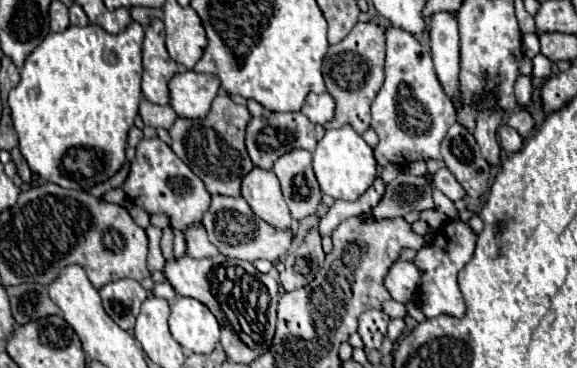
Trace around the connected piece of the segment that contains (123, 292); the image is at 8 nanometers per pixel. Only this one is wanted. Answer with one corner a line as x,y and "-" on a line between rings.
122,278
100,288
102,304
106,314
124,330
134,326
136,316
140,314
140,306
146,300
146,290
140,282
132,278

